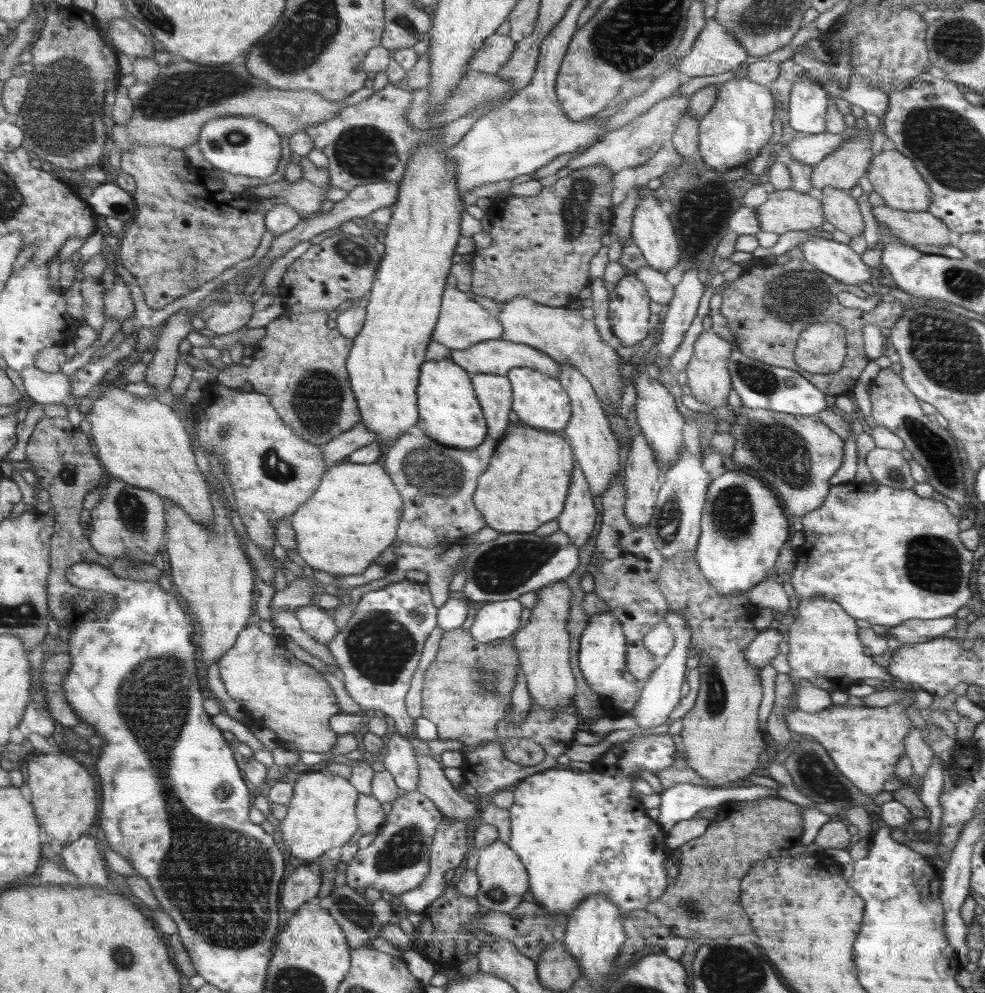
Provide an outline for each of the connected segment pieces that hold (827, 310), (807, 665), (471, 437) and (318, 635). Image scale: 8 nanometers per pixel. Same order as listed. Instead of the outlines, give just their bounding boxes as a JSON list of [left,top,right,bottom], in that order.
[[720,249,904,395],[787,597,893,698],[417,359,486,449],[294,605,339,644]]

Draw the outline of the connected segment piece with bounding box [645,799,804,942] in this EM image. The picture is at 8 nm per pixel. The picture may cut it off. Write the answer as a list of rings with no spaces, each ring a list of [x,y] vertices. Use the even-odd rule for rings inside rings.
[[[753,800],[753,801],[730,801],[729,803],[724,803],[722,807],[719,808],[718,813],[716,813],[715,819],[708,826],[708,829],[702,834],[702,837],[694,838],[689,840],[687,843],[684,843],[682,846],[679,846],[679,854],[676,856],[679,864],[679,872],[676,877],[670,878],[666,890],[658,897],[655,898],[652,902],[649,902],[646,905],[645,910],[650,914],[653,914],[659,921],[667,926],[675,936],[682,936],[688,938],[689,940],[698,940],[698,942],[710,942],[720,937],[733,937],[736,935],[747,935],[753,931],[753,926],[751,925],[751,920],[748,918],[746,911],[741,905],[741,890],[740,883],[744,878],[744,875],[752,868],[752,865],[756,861],[764,860],[765,858],[770,857],[770,852],[772,850],[784,850],[791,849],[797,845],[803,834],[803,816],[801,812],[803,807],[792,803],[790,801],[762,801],[762,800]]]

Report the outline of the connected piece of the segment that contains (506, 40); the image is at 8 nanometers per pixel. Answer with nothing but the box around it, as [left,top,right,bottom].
[468,34,518,74]

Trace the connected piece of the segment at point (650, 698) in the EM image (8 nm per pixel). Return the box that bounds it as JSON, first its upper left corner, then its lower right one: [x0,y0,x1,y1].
[630,610,692,729]

